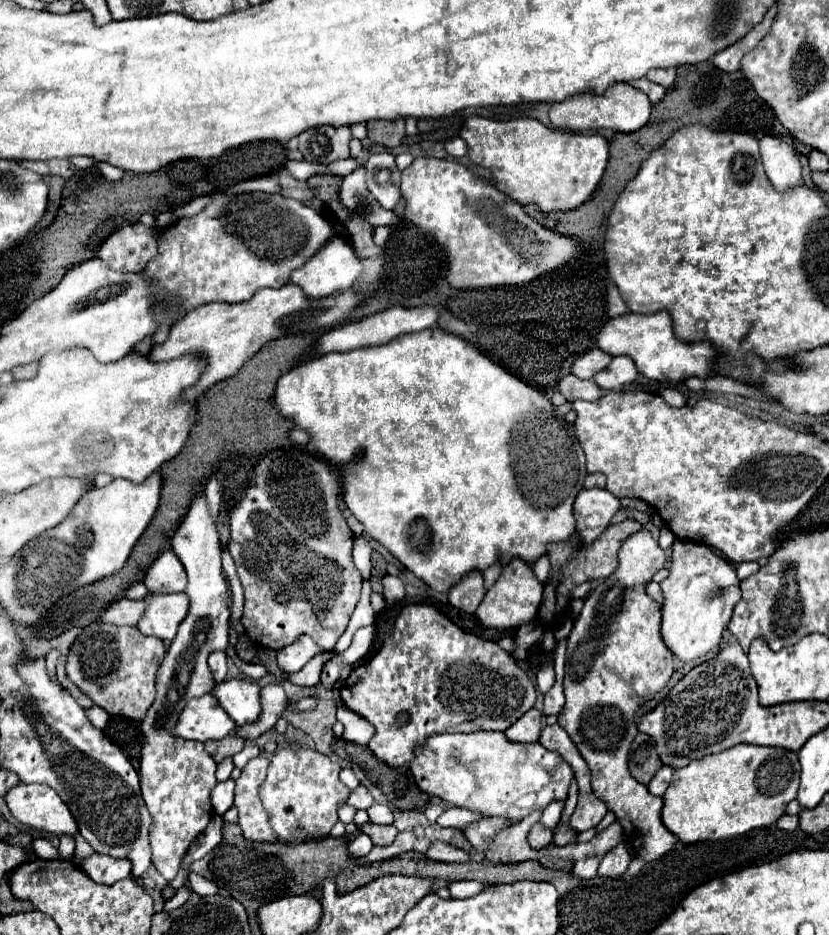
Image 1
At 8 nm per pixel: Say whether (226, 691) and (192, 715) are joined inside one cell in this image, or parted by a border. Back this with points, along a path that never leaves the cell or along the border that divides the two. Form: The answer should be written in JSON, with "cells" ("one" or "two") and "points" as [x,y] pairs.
{"cells":"two","points":[[210,692],[218,700],[218,703],[221,704],[222,709],[228,713],[231,720],[236,722],[237,726]]}

